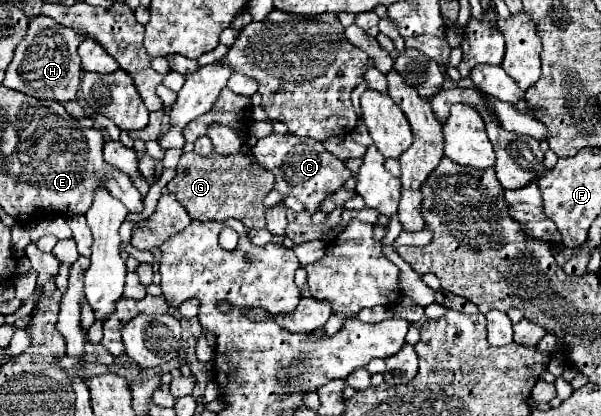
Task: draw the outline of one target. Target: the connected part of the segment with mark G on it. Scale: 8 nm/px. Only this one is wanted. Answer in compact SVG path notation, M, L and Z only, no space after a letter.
M184 153L176 167L176 177L166 185L170 193L176 195L178 203L188 211L194 221L224 221L238 219L246 229L262 229L264 221L264 197L274 187L274 175L258 165L252 153L234 153L234 155L198 155Z

